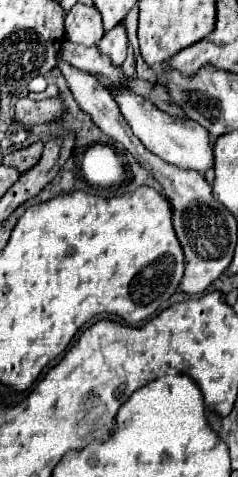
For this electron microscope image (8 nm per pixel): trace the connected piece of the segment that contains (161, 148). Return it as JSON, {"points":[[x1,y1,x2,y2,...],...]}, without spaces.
{"points":[[127,92,113,94,115,102,119,104,125,120,129,122,133,134,157,156,167,160,169,164,175,164,185,170,195,170,199,174,205,174,207,170,213,168,213,144,211,144,211,134,205,132,201,124,189,118,179,118,179,116,169,116,167,112,161,112,153,102,131,96]]}

